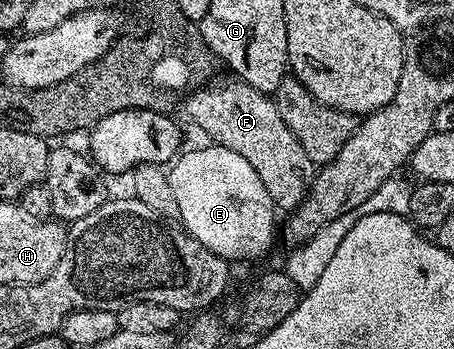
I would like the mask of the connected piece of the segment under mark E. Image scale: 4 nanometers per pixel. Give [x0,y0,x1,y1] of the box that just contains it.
[168,144,275,263]

